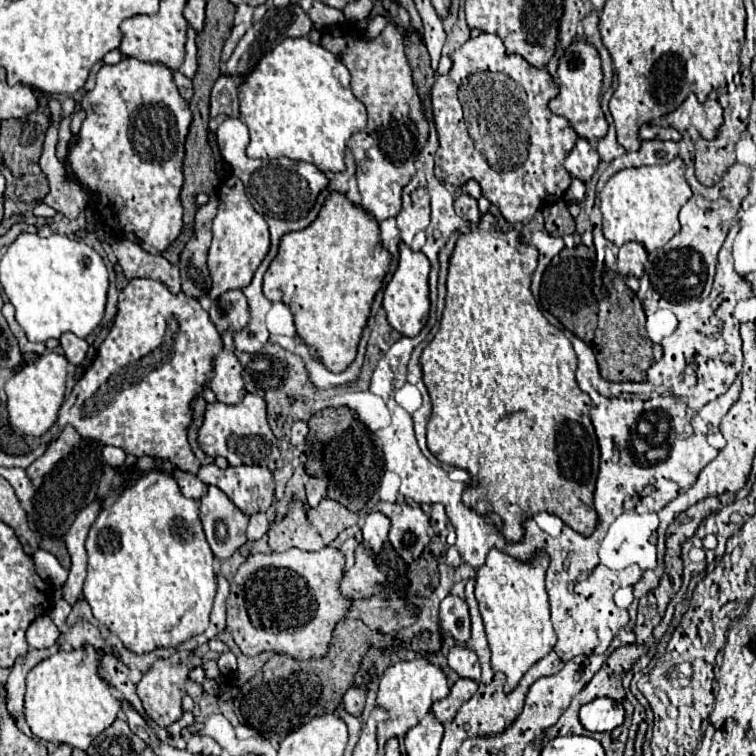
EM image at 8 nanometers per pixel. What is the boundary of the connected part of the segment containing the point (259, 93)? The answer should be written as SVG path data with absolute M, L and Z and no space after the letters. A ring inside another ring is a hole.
M307 37L285 39L271 53L267 53L239 91L241 121L249 127L251 143L247 157L251 159L275 159L289 157L293 161L309 161L321 171L339 173L345 171L345 147L353 133L363 131L367 125L365 105L351 93L349 71L341 57L311 43Z

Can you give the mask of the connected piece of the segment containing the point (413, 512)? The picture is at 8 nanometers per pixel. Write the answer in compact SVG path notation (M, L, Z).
M377 503L375 511L383 511L391 519L389 541L405 563L415 561L429 543L429 517L419 505L407 503Z

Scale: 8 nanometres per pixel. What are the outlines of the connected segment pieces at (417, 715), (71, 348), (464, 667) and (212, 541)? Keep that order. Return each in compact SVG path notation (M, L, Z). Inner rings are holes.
M415 657L413 661L399 661L387 667L377 689L377 705L389 713L389 719L379 723L377 727L379 749L391 737L405 737L407 731L415 727L431 711L431 705L447 695L449 695L449 685L443 671L423 657Z
M65 333L61 339L61 347L65 351L65 357L71 365L81 365L85 361L85 355L87 355L87 349L89 349L89 343L85 339L79 339L75 337L73 333Z
M455 645L447 655L447 663L463 679L479 681L479 677L481 677L481 667L479 667L477 655L473 651L469 651L465 645Z
M209 487L209 491L201 497L199 519L211 551L219 561L229 559L247 541L245 531L249 517L239 511L219 487Z

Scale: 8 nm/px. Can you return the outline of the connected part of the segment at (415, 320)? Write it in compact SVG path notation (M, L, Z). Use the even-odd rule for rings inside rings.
M399 243L399 267L393 273L391 283L385 289L383 307L387 311L387 321L393 329L397 329L405 337L415 337L429 319L429 271L431 263L421 251L413 251L411 247Z

